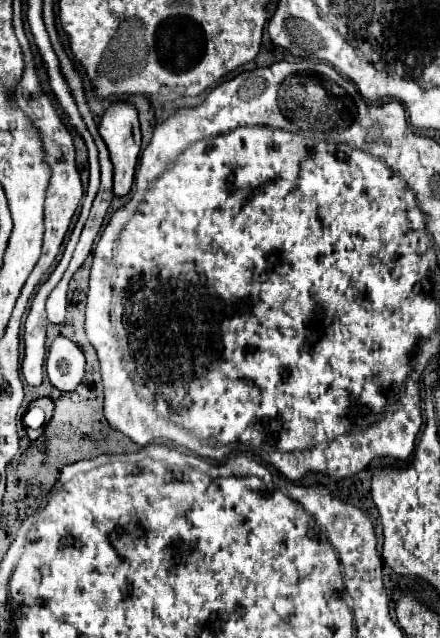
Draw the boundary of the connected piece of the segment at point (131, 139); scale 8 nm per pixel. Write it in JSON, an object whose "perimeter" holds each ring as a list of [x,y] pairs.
{"perimeter":[[[113,103],[105,111],[105,115],[99,123],[99,133],[109,149],[109,159],[113,163],[113,193],[115,193],[115,197],[125,197],[131,191],[135,165],[137,165],[139,149],[141,149],[141,129],[139,129],[139,119],[137,119],[135,107],[129,103]]]}

